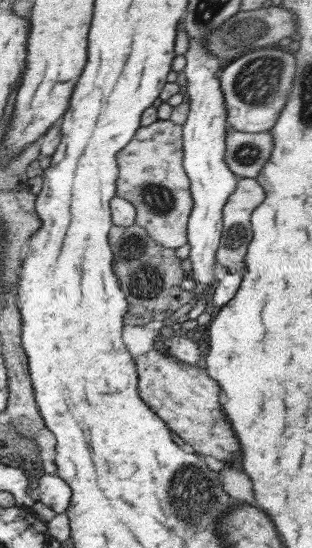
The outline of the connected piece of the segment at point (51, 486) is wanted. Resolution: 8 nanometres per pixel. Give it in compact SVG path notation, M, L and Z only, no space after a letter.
M44 474L39 479L39 501L55 513L64 513L73 498L70 485L58 475Z

